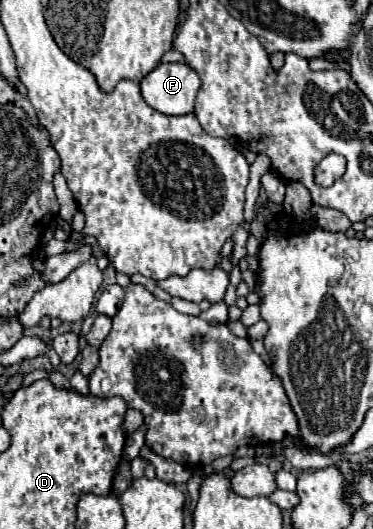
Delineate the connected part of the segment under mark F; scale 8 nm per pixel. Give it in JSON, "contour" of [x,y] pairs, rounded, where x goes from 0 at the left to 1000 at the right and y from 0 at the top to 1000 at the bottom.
{"contour":[[[432,117],[375,157],[389,193],[437,216],[501,216],[517,212],[523,181],[534,170],[534,144],[501,121]]]}

